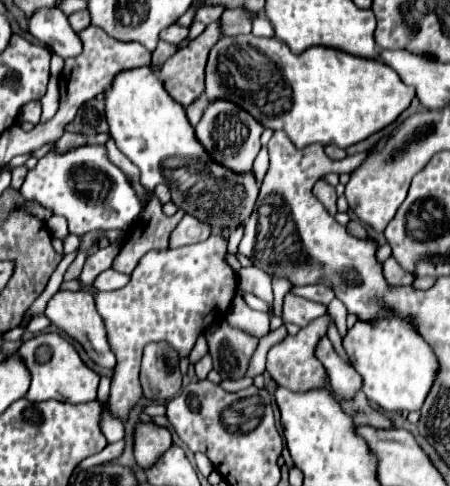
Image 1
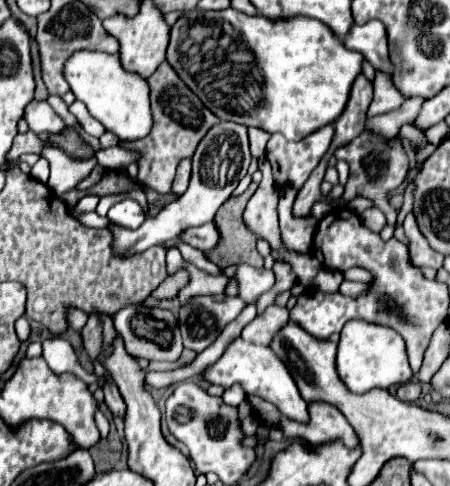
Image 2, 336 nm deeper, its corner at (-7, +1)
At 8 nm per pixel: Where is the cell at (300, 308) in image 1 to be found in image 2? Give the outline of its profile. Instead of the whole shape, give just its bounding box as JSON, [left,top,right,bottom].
[236,264,276,304]

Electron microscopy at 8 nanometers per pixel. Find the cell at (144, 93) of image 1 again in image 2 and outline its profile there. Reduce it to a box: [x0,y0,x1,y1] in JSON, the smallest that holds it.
[64,50,152,142]

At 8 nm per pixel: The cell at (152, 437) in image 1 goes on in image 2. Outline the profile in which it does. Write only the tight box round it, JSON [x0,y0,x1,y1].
[104,384,124,418]

